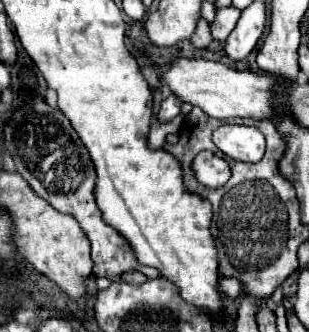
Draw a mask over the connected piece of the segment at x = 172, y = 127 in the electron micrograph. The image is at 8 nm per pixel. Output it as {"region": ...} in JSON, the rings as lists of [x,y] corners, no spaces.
{"region":[[[177,115],[173,121],[169,123],[159,123],[153,119],[151,123],[151,131],[149,131],[149,147],[151,149],[159,149],[163,143],[165,143],[165,137],[169,133],[177,133],[179,131],[179,125],[183,121],[183,115]]]}

